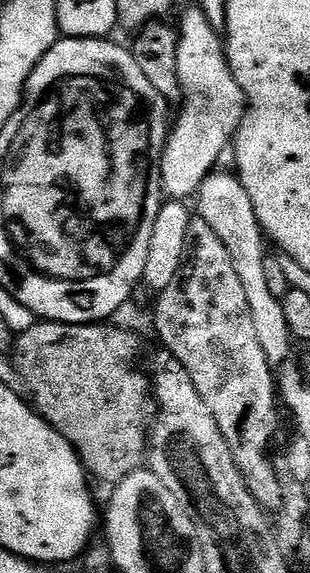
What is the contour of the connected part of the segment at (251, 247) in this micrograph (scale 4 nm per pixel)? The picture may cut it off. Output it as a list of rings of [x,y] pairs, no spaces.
[[[214,170],[202,182],[200,191],[194,197],[194,203],[199,219],[204,220],[206,226],[210,226],[210,230],[218,234],[218,238],[222,238],[222,246],[226,246],[226,250],[230,253],[230,262],[234,262],[234,271],[242,281],[246,302],[250,302],[254,330],[258,334],[258,342],[266,353],[268,363],[273,366],[286,363],[292,356],[294,339],[286,324],[283,300],[274,298],[266,283],[266,262],[269,259],[264,253],[266,237],[258,222],[258,214],[254,214],[254,202],[250,202],[250,194],[246,194],[246,186],[242,186],[240,177],[231,171]]]

